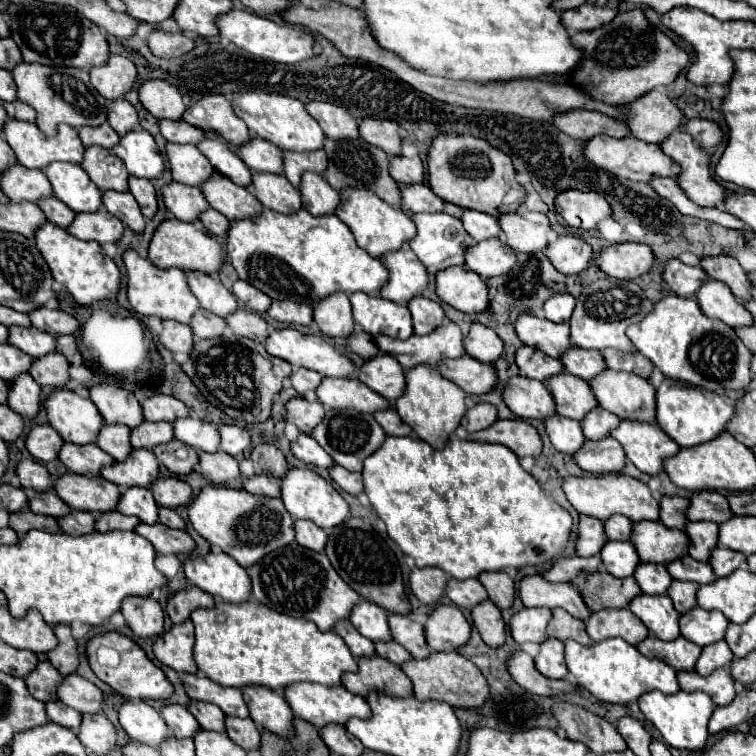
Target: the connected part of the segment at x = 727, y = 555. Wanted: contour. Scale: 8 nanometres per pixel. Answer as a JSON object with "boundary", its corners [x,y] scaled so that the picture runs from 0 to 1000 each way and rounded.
{"boundary":[[[947,725],[939,735],[939,749],[950,765],[966,762],[971,754],[976,754],[981,746],[987,746],[987,735],[976,733],[971,728],[958,728]]]}

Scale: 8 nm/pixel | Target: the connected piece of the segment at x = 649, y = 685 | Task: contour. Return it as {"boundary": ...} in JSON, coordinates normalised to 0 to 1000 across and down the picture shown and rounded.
{"boundary":[[[823,844],[796,847],[780,857],[757,847],[746,849],[746,854],[749,854],[749,878],[754,892],[759,892],[762,902],[796,929],[828,934],[833,929],[841,929],[849,918],[860,913],[873,913],[876,918],[894,918],[899,913],[897,894],[894,886],[889,886],[889,881],[884,881],[878,873],[868,873],[868,870],[860,873],[849,868],[844,857],[825,849]]]}

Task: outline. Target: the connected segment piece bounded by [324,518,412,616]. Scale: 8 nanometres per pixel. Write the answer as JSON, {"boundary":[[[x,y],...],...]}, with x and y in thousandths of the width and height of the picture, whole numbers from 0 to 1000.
{"boundary":[[[458,685],[455,693],[437,701],[437,712],[429,730],[437,738],[442,754],[450,759],[450,765],[460,775],[466,775],[466,780],[471,780],[476,791],[505,802],[516,812],[537,815],[545,810],[545,799],[540,796],[540,788],[534,783],[529,746],[521,730],[508,717],[508,712],[495,704],[484,685]]]}

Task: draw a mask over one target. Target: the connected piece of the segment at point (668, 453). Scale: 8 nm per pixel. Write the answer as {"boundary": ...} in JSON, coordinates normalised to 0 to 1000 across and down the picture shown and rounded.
{"boundary":[[[823,556],[820,563],[810,571],[831,603],[831,608],[849,624],[870,630],[878,624],[878,611],[897,601],[899,590],[884,579],[873,563]]]}

